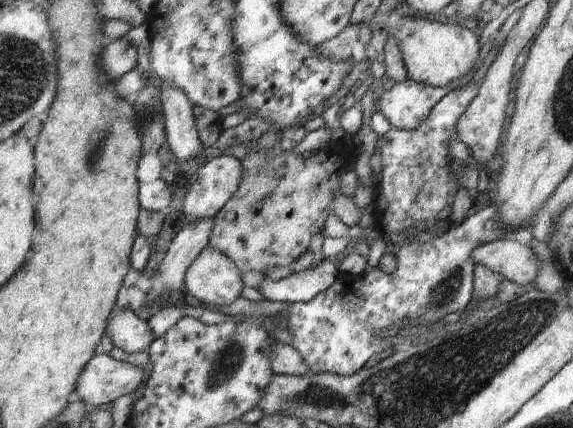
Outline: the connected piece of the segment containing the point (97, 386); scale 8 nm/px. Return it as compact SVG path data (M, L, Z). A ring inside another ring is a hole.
M98 351L77 378L76 393L90 408L94 408L132 393L143 381L143 367Z

